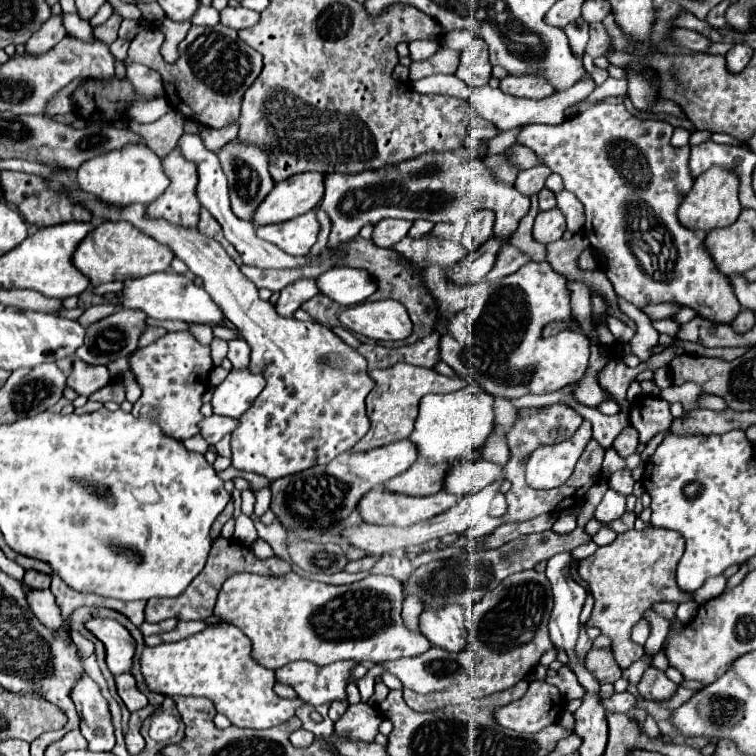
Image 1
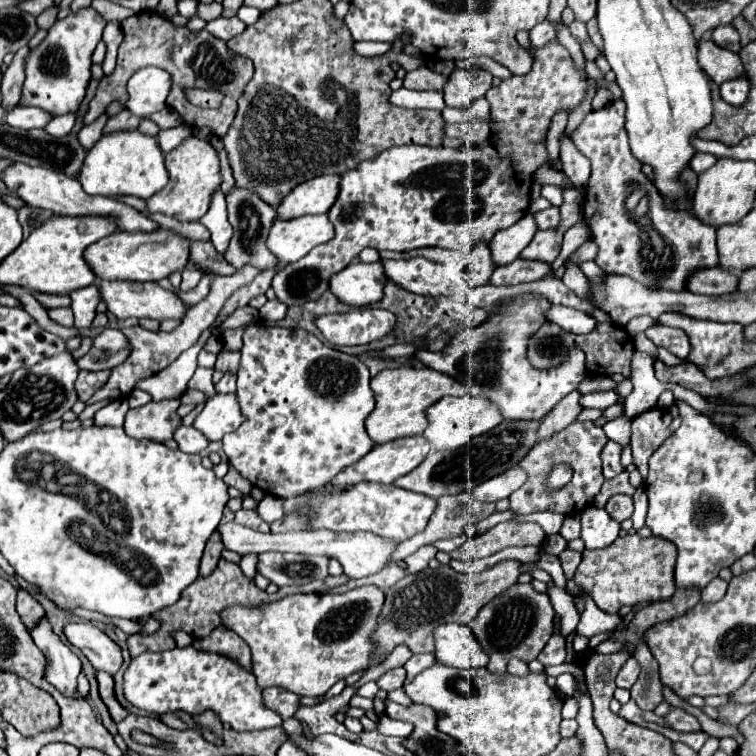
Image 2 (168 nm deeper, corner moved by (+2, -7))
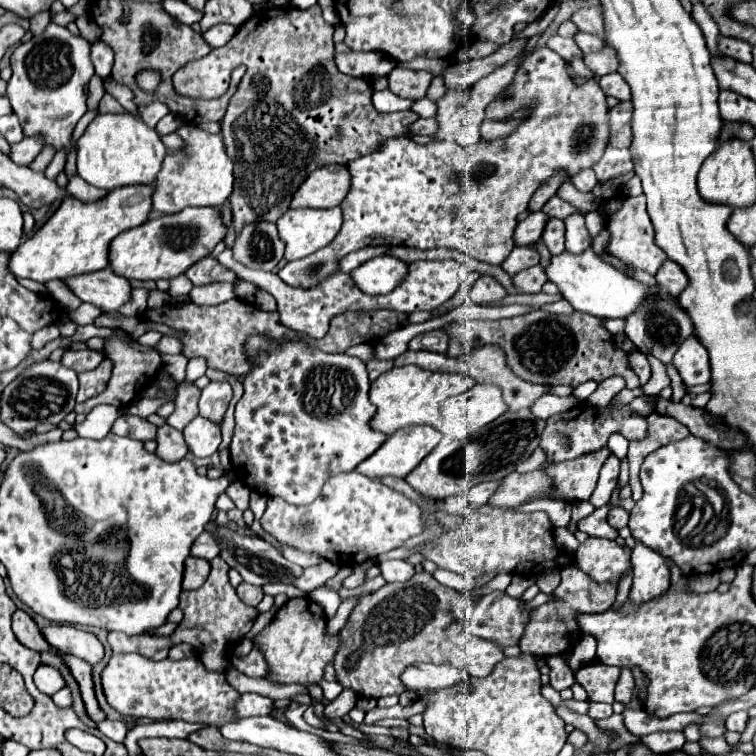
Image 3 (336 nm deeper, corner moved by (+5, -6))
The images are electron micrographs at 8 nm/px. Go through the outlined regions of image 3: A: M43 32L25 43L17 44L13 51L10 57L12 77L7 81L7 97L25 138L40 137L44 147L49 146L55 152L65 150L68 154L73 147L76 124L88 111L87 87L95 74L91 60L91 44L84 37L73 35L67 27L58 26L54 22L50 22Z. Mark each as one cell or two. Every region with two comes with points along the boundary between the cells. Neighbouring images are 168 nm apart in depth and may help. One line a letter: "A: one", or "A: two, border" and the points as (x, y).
A: one

